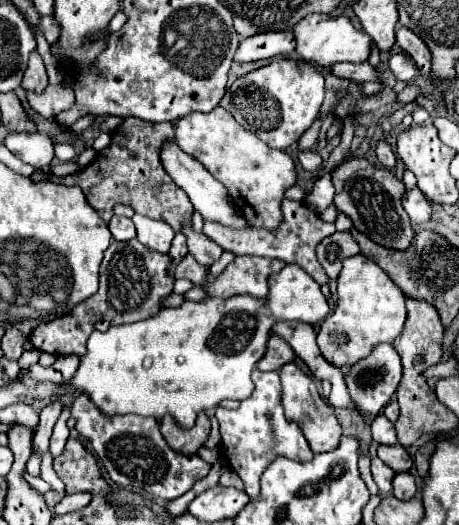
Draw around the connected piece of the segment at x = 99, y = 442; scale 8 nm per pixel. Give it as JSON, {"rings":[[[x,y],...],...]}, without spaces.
{"rings":[[[87,395],[75,397],[71,405],[71,417],[77,421],[75,431],[89,439],[101,465],[109,473],[109,479],[121,487],[143,489],[161,497],[165,501],[177,499],[187,493],[199,479],[207,477],[211,465],[205,463],[199,455],[181,455],[175,453],[159,433],[159,423],[153,417],[139,415],[119,415],[105,417]]]}

